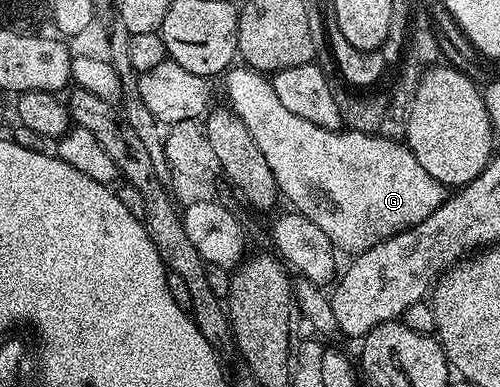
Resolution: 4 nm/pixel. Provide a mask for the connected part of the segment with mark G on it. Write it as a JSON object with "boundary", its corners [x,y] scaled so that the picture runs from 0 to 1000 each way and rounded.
{"boundary":[[[478,163],[444,191],[446,230],[454,238],[452,269],[498,328],[498,349],[506,349],[506,370],[530,401],[530,421],[538,421],[538,442],[546,442],[546,463],[554,463],[554,483],[568,512],[584,519],[584,532],[614,530],[630,506],[648,509],[672,550],[628,553],[630,571],[658,607],[672,646],[686,643],[700,659],[726,654],[746,638],[764,615],[784,612],[824,581],[842,576],[882,535],[882,525],[898,506],[896,481],[886,478],[842,421],[834,421],[834,401],[814,382],[804,362],[782,362],[760,349],[718,344],[712,333],[652,333],[618,318],[618,307],[602,307],[602,297],[586,297],[586,287],[570,287],[562,276],[562,256],[546,235],[540,207],[512,178],[498,178]]]}

